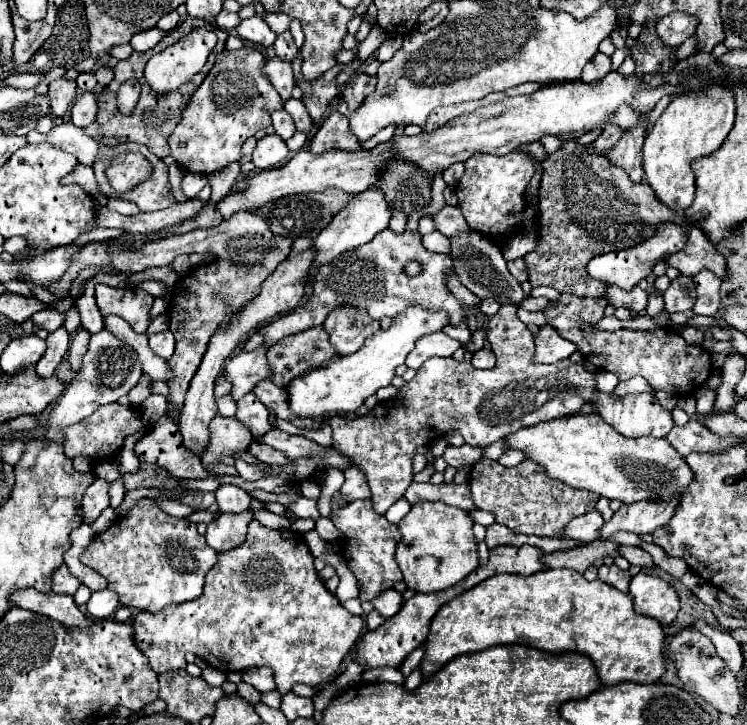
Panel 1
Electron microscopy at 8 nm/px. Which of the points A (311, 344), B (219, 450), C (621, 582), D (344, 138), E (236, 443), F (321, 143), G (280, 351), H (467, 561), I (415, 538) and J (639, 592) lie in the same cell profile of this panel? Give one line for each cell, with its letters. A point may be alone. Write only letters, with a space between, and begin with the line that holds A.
A G
B E
C
D F
H I
J

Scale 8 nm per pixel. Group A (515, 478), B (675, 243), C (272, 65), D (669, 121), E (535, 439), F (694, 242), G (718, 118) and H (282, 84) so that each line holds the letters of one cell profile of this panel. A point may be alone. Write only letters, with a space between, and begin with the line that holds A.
A
B
C H
D G
E
F

